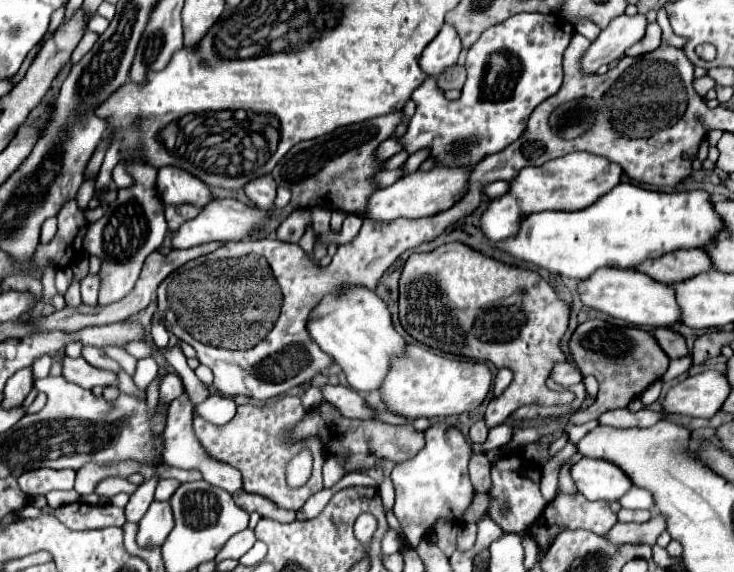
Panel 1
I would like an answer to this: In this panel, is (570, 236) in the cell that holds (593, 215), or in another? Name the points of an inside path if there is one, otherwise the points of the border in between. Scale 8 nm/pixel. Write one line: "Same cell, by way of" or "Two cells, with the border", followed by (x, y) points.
Same cell, by way of (570, 234)

